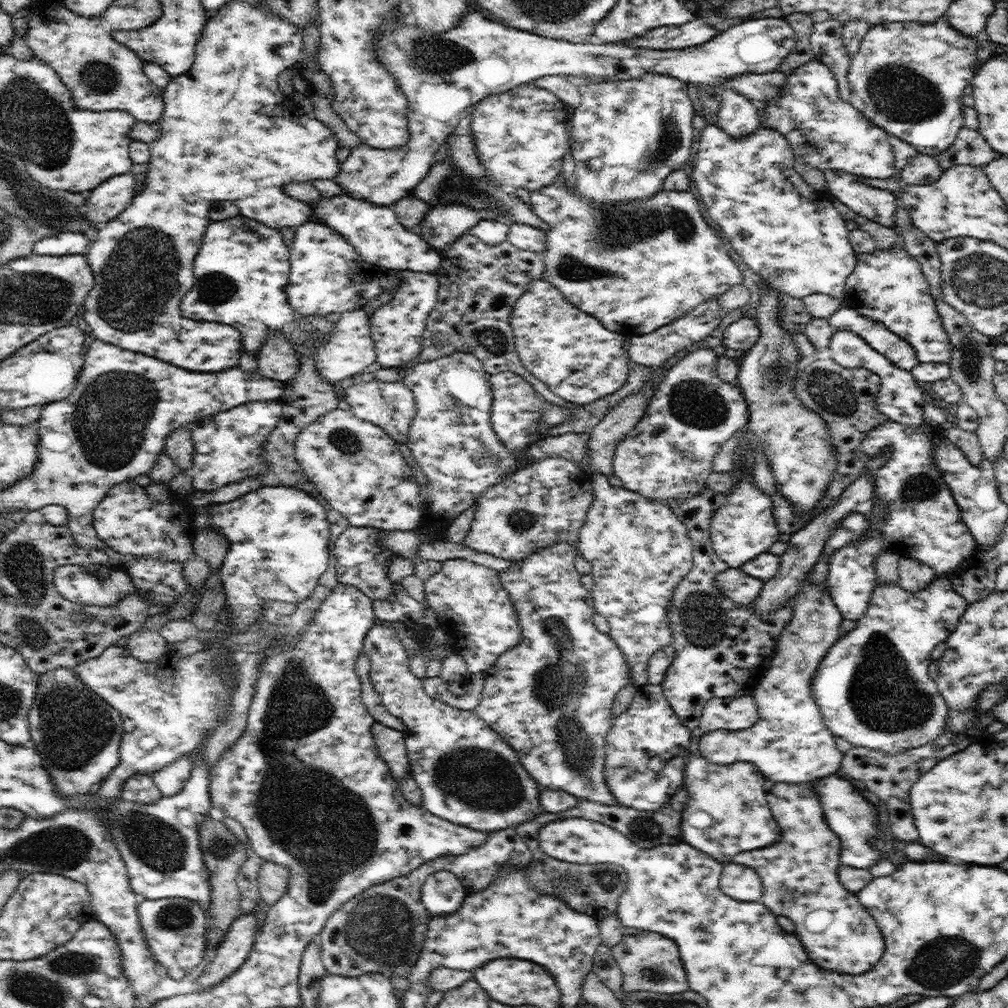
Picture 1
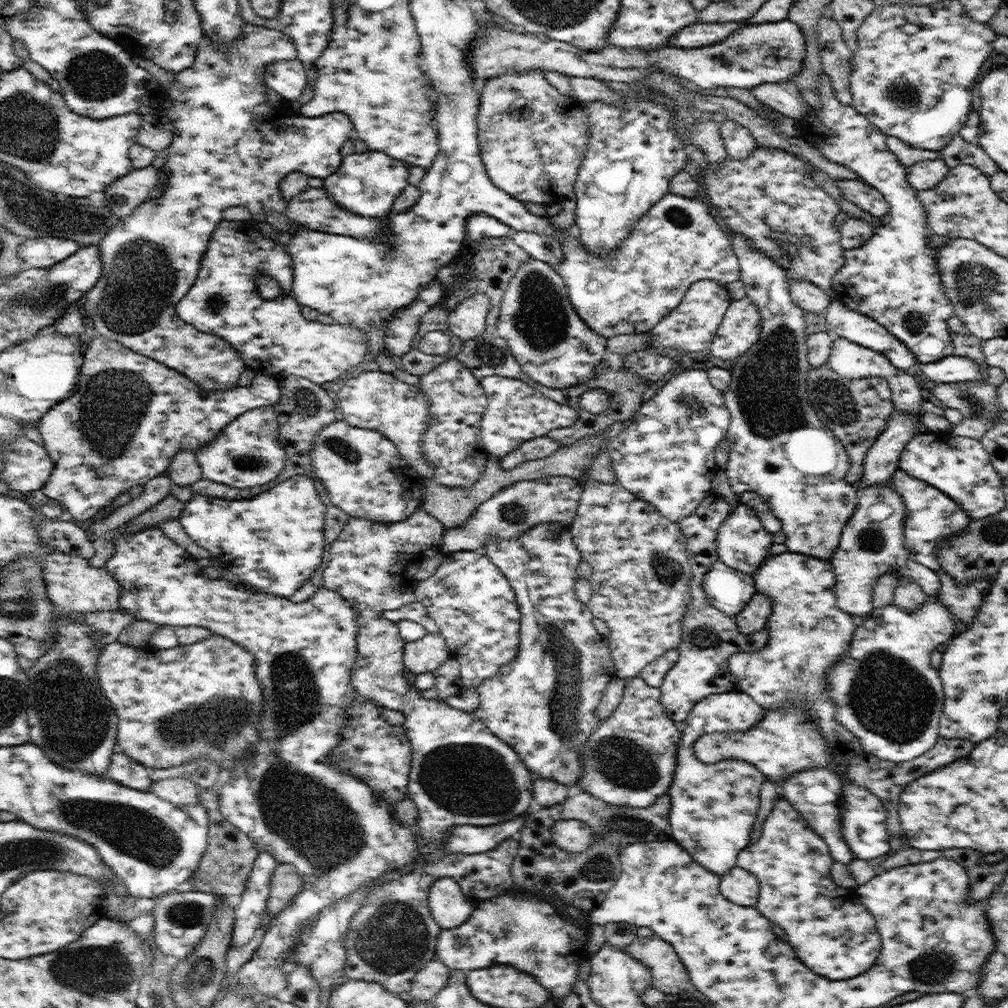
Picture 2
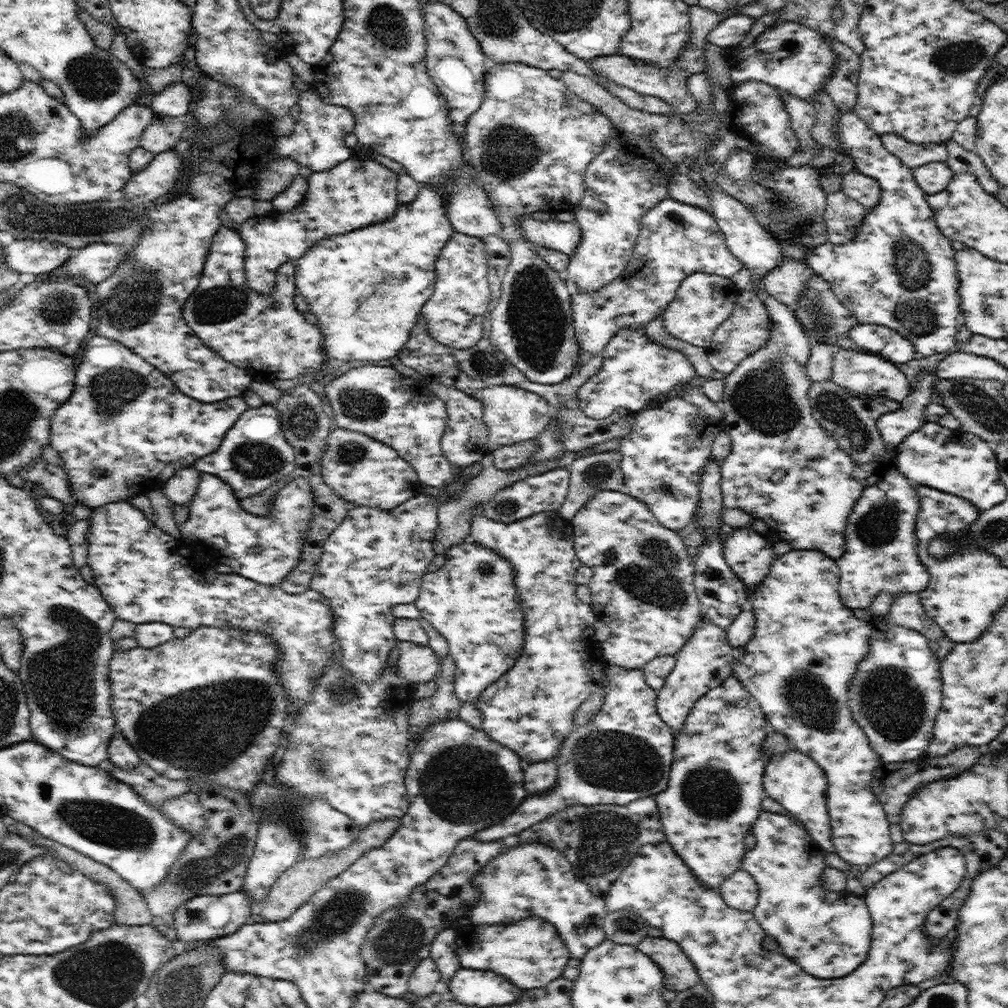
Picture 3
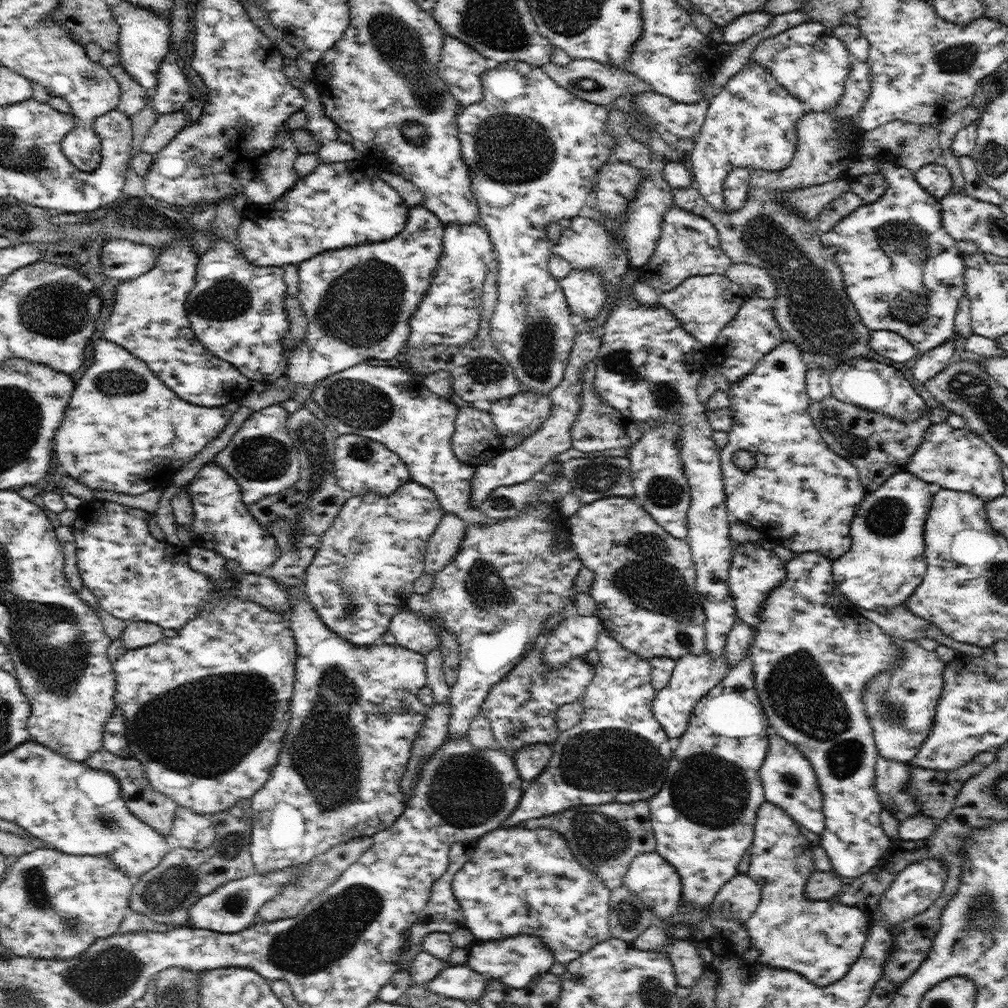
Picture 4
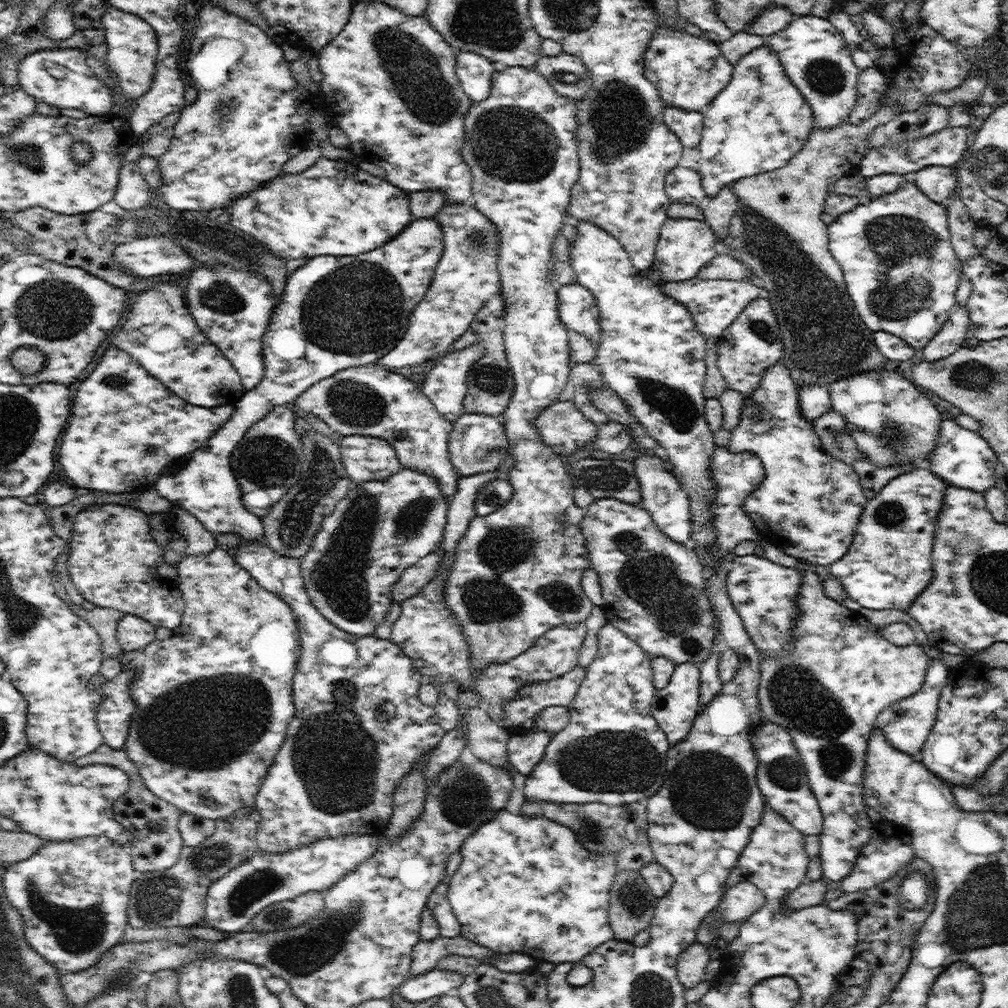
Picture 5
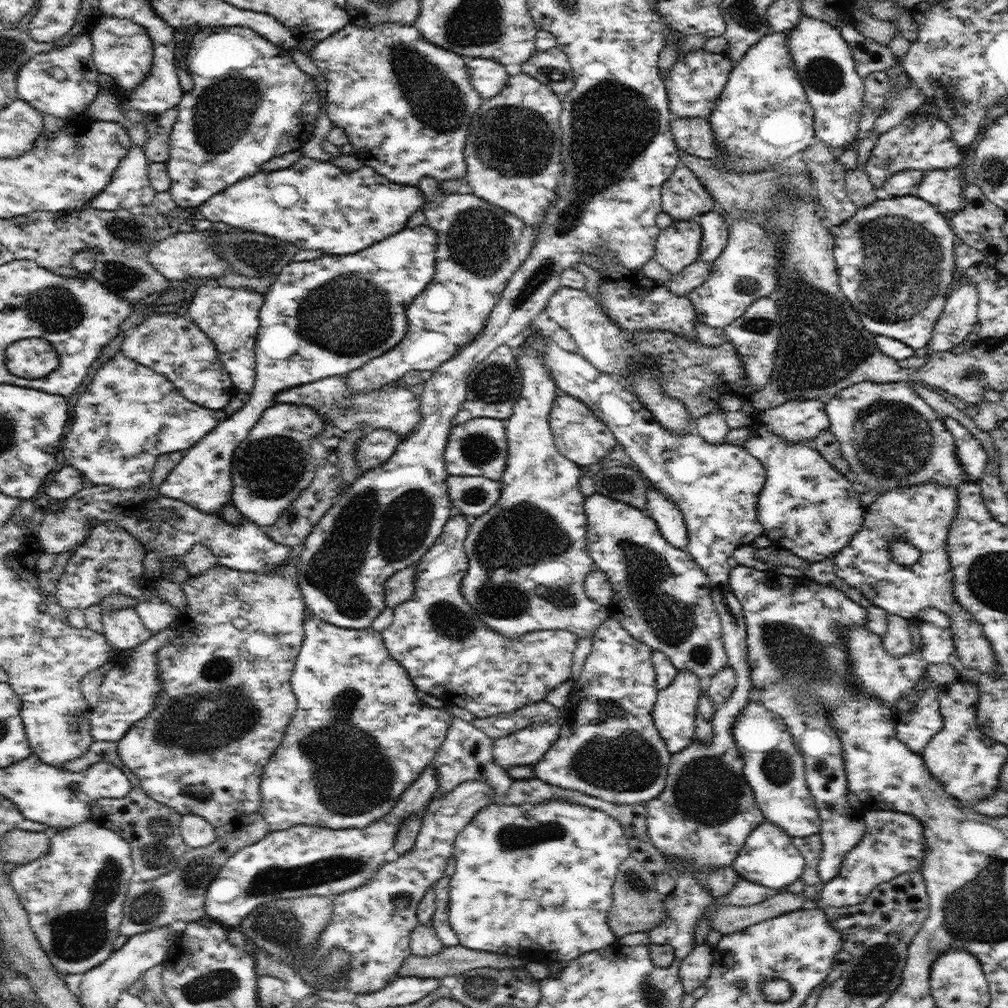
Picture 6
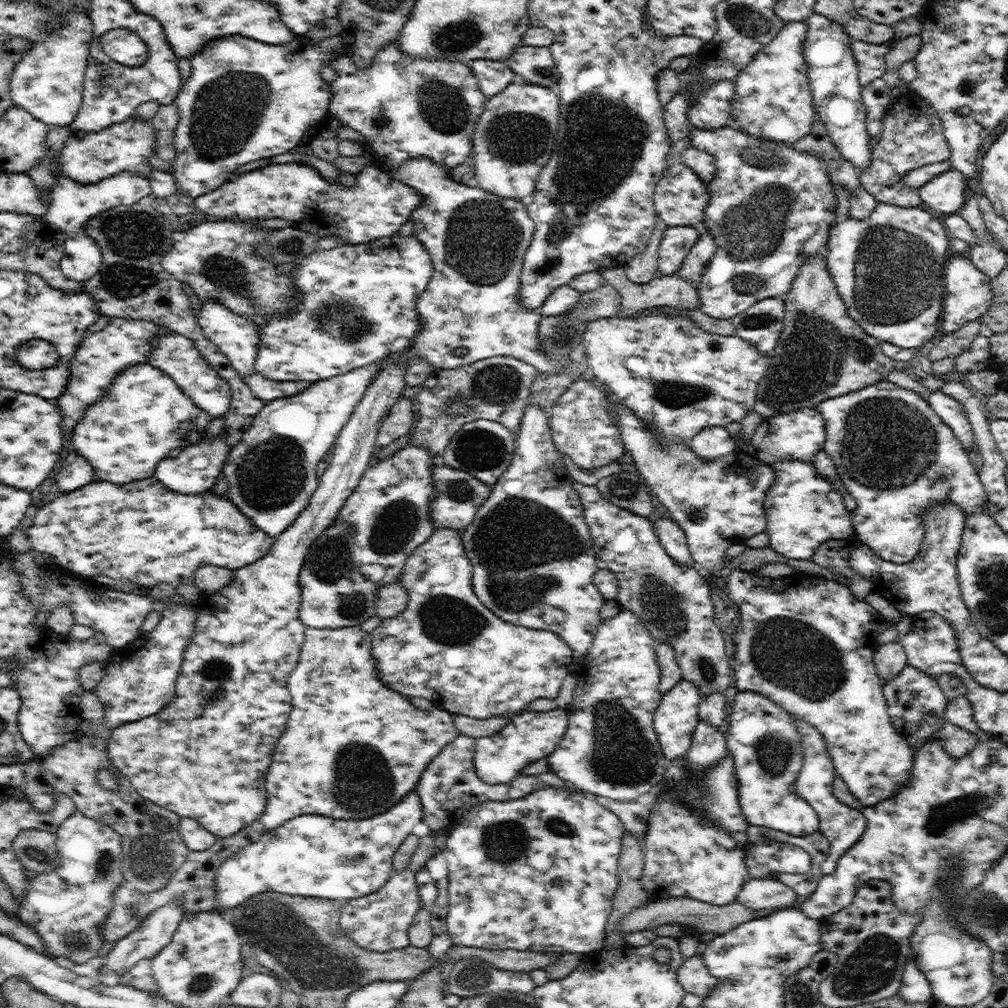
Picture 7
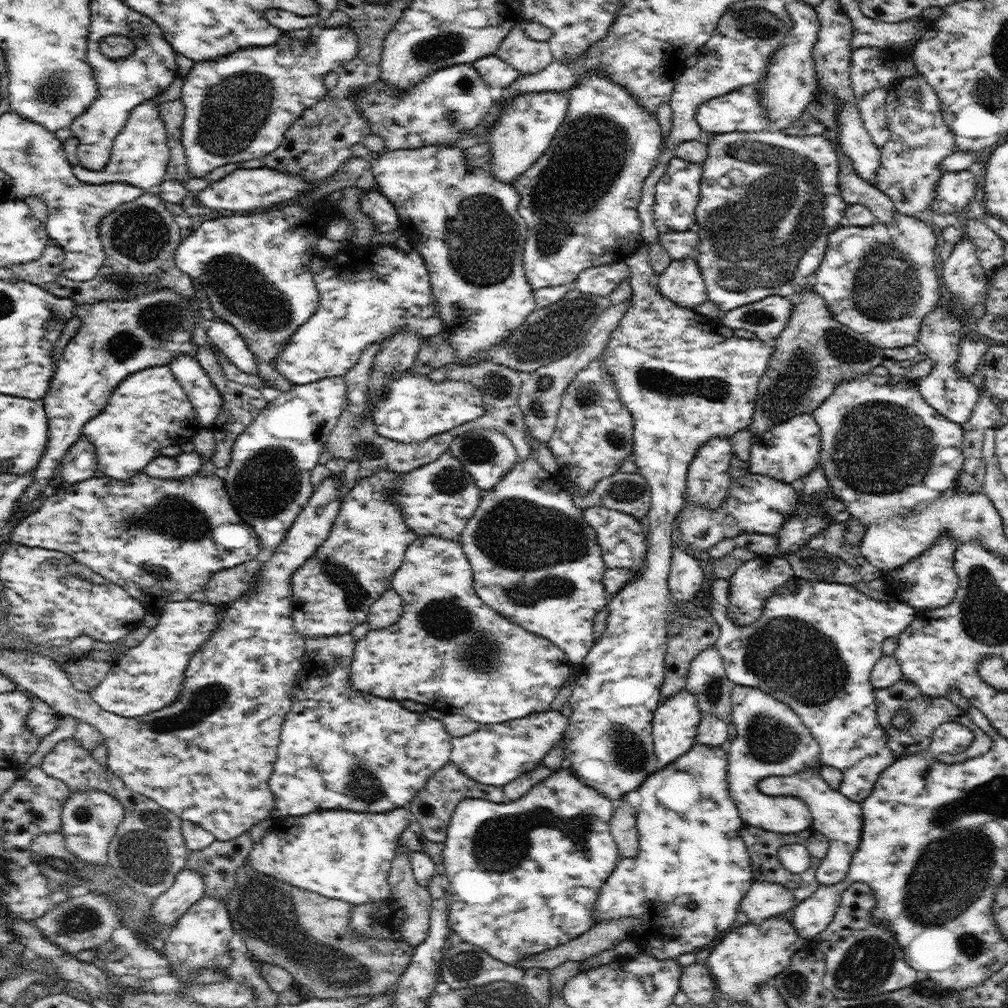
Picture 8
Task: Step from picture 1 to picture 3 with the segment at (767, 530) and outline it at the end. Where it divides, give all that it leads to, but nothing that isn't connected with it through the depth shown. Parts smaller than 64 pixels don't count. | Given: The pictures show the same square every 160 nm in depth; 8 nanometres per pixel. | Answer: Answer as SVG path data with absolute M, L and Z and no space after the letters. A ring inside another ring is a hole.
M752 526L727 530L723 549L725 561L746 585L749 594L769 573L777 557L772 549L773 544Z

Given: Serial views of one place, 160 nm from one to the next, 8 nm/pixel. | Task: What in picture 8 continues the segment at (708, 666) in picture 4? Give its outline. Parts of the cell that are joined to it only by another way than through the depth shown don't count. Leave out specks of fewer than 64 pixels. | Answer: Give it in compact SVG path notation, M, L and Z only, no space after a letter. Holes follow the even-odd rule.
M688 689L680 690L680 692L664 699L654 711L652 719L653 748L662 768L674 763L695 746L697 728L702 717L696 696Z

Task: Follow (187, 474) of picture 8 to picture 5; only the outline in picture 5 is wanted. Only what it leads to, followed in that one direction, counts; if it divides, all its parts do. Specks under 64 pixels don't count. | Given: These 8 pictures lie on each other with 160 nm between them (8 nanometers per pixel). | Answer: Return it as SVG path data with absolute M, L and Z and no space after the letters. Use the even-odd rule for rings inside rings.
M419 218L410 221L410 224L406 226L404 230L398 236L395 236L392 240L389 240L386 244L378 247L377 249L371 250L367 253L357 254L356 256L341 256L335 257L332 255L318 255L316 257L309 258L309 260L300 266L296 271L288 274L289 277L286 278L286 287L284 287L284 295L280 301L276 300L276 305L274 305L273 318L271 323L268 324L268 329L262 337L262 352L264 355L264 376L262 380L249 391L245 391L242 399L235 406L234 414L231 414L230 420L224 423L222 428L219 428L200 448L192 452L186 459L182 462L178 469L176 475L164 476L163 474L158 477L155 482L154 487L158 491L158 494L162 498L167 498L170 502L173 502L174 507L178 507L187 510L191 515L194 515L203 525L206 530L211 533L227 533L235 532L238 536L242 537L242 541L265 541L263 522L259 516L252 514L243 505L242 500L242 489L240 488L240 483L236 480L231 467L231 456L232 451L238 446L239 442L244 438L246 431L250 426L254 426L259 420L262 420L266 414L269 414L274 407L279 405L292 405L300 397L300 395L310 388L310 385L316 384L325 378L334 376L339 370L344 370L345 368L351 366L364 366L370 363L376 363L379 358L382 358L387 352L390 352L398 342L404 337L406 330L408 329L409 318L412 310L424 299L430 284L432 283L436 266L438 266L439 260L443 255L443 230L440 228L439 222L435 218Z

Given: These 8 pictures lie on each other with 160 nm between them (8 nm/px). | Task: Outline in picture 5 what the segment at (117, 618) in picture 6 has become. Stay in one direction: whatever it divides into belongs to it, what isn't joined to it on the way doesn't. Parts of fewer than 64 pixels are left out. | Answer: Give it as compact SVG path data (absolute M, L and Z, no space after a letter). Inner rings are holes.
M132 614L120 615L113 629L124 653L143 649L155 639L155 626Z

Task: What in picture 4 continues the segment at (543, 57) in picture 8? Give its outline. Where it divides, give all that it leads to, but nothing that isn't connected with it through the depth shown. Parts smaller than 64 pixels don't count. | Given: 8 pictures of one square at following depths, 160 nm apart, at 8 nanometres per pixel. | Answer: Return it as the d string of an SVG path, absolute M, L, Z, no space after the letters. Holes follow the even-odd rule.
M572 59L566 66L559 66L550 62L542 68L550 78L554 79L554 82L566 87L566 90L569 90L578 98L602 106L612 105L616 98L623 96L623 94L629 92L643 93L651 88L645 80L638 78L634 73L622 70L622 68L618 70L614 66L600 64L600 62L590 59Z

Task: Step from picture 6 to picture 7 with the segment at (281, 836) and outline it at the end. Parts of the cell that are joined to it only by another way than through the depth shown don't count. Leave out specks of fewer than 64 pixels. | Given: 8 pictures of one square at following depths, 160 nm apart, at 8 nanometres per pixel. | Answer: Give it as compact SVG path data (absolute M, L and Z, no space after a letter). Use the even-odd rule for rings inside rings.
M411 791L395 805L387 812L365 820L346 821L312 814L301 815L278 826L278 829L265 832L257 843L251 842L220 865L216 873L215 908L230 911L262 892L336 899L340 902L378 892L394 874L394 853L414 826L422 822L422 806L416 792Z

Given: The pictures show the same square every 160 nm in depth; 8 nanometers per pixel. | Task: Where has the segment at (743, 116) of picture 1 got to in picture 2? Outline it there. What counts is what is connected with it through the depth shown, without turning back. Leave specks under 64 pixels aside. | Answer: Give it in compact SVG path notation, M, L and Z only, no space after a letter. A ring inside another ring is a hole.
M730 118L721 122L719 131L725 144L727 156L730 158L745 159L758 146L750 130Z

